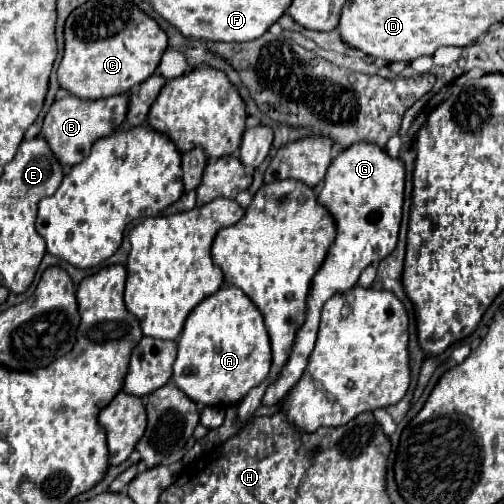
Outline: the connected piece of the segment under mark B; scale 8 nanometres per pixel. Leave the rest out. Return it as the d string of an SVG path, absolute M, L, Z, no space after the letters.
M116 94L110 98L102 98L102 100L80 100L76 96L64 96L62 100L56 100L50 106L50 110L42 122L40 136L48 142L50 150L58 158L58 162L64 168L70 168L88 156L92 144L98 138L112 134L116 130L116 126L120 126L124 122L126 106L128 106L126 94Z

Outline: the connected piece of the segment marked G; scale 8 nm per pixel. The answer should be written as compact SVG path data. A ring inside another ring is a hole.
M352 144L350 148L340 152L328 166L324 184L318 192L318 202L328 212L332 212L332 218L336 222L336 240L332 242L324 264L312 278L306 302L306 320L298 328L300 332L296 332L292 350L280 370L280 376L268 386L264 394L262 404L266 406L274 406L302 376L308 356L316 344L324 302L336 294L348 292L352 286L356 286L366 266L378 264L396 248L404 202L404 164L400 158L390 158L382 148L374 144Z

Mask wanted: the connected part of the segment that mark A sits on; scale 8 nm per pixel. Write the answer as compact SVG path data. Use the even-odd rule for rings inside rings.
M222 286L190 312L178 338L172 380L198 408L228 408L266 380L270 364L272 352L262 314L242 290L236 286Z

